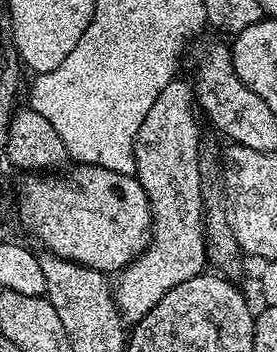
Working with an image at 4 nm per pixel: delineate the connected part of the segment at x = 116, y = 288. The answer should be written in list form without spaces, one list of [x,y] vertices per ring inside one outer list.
[[[189,81],[169,82],[164,92],[156,96],[156,104],[148,108],[148,116],[144,116],[144,124],[140,124],[134,137],[134,169],[150,201],[150,241],[146,243],[146,249],[121,270],[117,275],[118,283],[115,281],[112,286],[114,302],[130,324],[137,324],[173,286],[184,284],[184,280],[192,280],[192,276],[203,273],[208,266],[206,224],[203,221],[200,171],[197,168],[200,124],[194,115],[195,106],[195,91]]]

